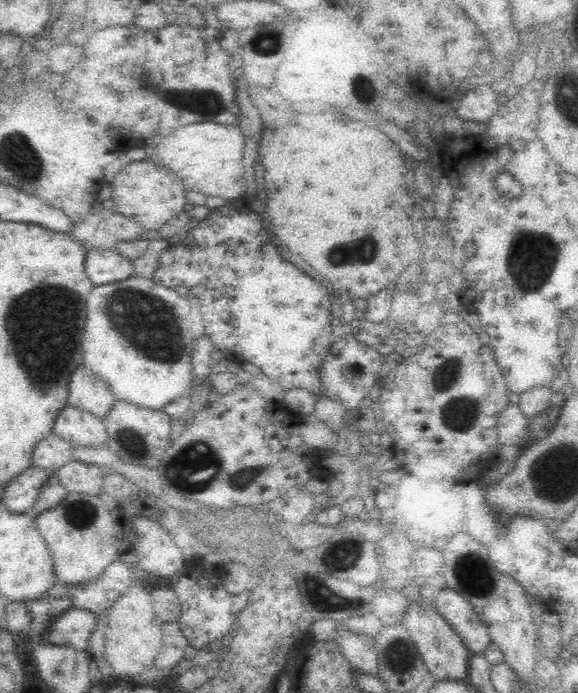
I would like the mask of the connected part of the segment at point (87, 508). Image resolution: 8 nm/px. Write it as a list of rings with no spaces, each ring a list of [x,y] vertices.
[[[68,493],[54,508],[35,517],[36,527],[50,551],[55,575],[61,584],[83,585],[125,555],[116,549],[117,527],[99,495]]]

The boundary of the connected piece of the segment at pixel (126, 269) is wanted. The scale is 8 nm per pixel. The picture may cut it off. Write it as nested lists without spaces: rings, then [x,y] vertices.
[[[102,247],[87,251],[84,266],[94,287],[126,280],[144,269],[143,265],[126,258],[114,248]]]

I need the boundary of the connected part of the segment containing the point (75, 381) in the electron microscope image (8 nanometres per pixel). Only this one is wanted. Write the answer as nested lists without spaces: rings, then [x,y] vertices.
[[[78,366],[70,378],[68,403],[93,416],[104,418],[116,404],[116,398],[96,374]]]

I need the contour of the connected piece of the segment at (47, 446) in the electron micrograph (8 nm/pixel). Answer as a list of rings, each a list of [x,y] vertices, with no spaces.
[[[53,433],[42,439],[31,455],[32,466],[44,470],[58,470],[73,460],[74,447]]]

